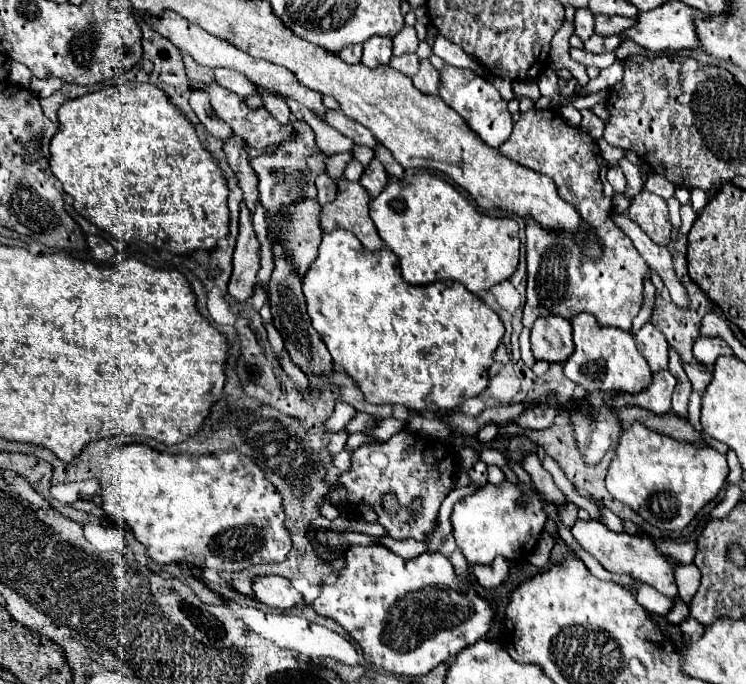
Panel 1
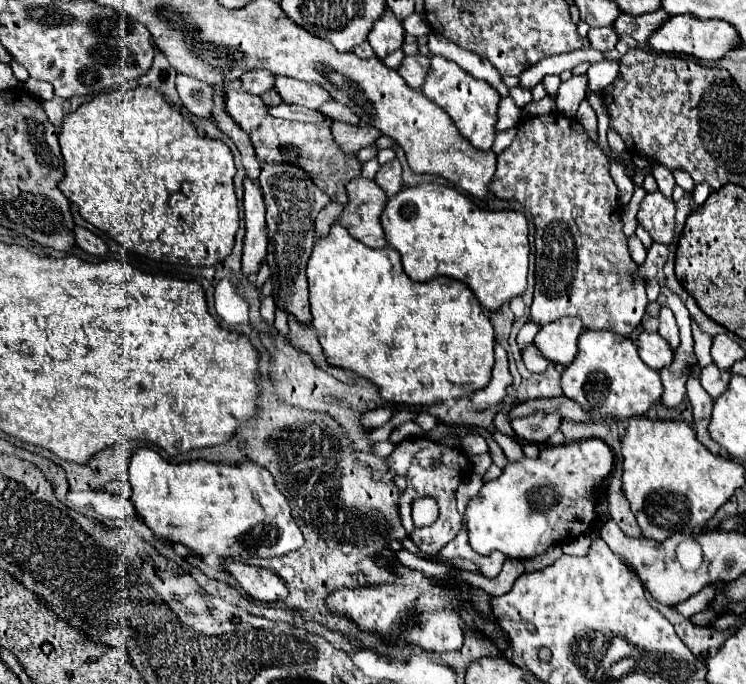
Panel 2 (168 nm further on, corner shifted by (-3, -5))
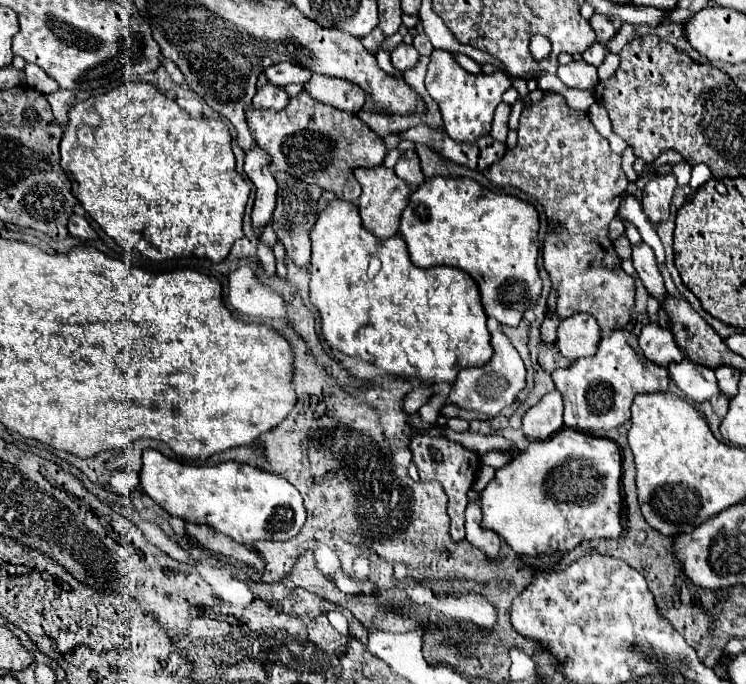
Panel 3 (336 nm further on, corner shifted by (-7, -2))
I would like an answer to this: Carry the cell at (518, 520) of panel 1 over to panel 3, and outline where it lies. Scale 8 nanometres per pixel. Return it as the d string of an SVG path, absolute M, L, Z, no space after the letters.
M560 429L556 435L552 435L546 441L532 441L524 453L520 453L514 461L504 465L502 469L496 471L496 477L486 485L486 489L480 493L480 505L482 505L482 527L496 531L518 555L528 555L528 557L538 557L544 553L558 553L558 551L570 551L578 547L582 541L592 541L592 539L618 539L624 525L622 525L622 493L620 493L620 481L622 481L622 453L620 447L606 439L606 437L594 437L590 433L580 433L574 429Z

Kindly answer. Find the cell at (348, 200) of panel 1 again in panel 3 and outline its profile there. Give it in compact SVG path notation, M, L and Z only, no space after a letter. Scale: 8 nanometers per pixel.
M378 165L374 169L358 167L354 169L354 177L362 185L358 207L360 207L360 217L362 217L364 227L380 239L394 237L398 233L398 221L400 221L402 209L406 209L406 201L410 201L410 193L412 193L410 185L406 185L406 181L402 181L392 169L384 165Z

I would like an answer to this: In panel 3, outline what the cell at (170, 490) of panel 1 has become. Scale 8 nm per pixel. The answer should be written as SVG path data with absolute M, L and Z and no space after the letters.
M146 449L142 455L140 483L144 493L172 517L212 525L216 531L244 545L260 539L288 541L298 535L306 523L306 509L294 485L274 473L236 461L218 465L188 465L168 459L156 449Z

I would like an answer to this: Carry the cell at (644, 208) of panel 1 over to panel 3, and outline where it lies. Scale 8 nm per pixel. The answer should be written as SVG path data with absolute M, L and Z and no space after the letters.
M674 173L654 175L648 179L646 187L642 189L642 209L652 223L662 223L668 219L674 189L676 189Z

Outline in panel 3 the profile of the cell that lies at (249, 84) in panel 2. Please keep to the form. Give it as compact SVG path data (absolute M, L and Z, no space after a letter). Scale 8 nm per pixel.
M276 63L270 69L266 69L266 77L270 83L284 87L288 83L306 83L312 77L312 73L310 69L302 69L294 63Z

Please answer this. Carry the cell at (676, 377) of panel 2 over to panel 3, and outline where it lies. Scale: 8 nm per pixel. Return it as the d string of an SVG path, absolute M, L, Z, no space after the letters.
M684 359L682 363L672 363L668 367L670 377L676 381L676 385L686 393L692 401L710 401L714 395L720 395L716 375L712 369L706 369L702 365L694 365L692 361Z

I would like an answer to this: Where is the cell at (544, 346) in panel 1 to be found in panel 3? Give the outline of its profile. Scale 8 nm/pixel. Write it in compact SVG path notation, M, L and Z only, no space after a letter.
M578 313L568 319L562 319L558 327L556 345L564 357L580 359L580 357L594 355L600 339L602 333L598 321L588 313Z

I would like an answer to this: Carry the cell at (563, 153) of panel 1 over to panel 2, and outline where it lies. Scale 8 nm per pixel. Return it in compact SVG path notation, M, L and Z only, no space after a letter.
M544 114L544 116L536 116L534 120L524 120L518 126L518 134L516 134L514 142L510 144L510 148L506 148L502 154L498 154L498 170L494 174L494 182L492 182L490 190L494 192L496 198L516 198L524 208L530 210L530 214L534 218L534 226L536 226L536 234L534 234L534 238L536 238L536 288L534 288L534 302L530 308L530 322L544 326L544 324L550 324L550 322L562 318L562 316L576 316L582 320L584 328L610 330L620 336L630 336L630 332L640 324L642 316L646 314L648 298L646 298L646 290L644 290L644 280L638 276L638 264L632 260L630 250L628 250L628 238L622 232L618 188L610 176L608 158L602 154L598 144L594 144L588 138L582 124L570 122L566 116L560 116L560 114Z

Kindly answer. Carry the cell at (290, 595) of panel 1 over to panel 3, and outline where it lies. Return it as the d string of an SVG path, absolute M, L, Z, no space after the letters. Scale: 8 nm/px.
M186 523L186 531L188 535L200 543L202 547L218 553L218 555L228 555L234 561L242 561L252 565L256 571L264 571L264 561L260 561L256 551L246 549L242 543L236 543L230 537L224 537L222 533L218 533L216 529L212 529L210 525L194 525L194 523Z

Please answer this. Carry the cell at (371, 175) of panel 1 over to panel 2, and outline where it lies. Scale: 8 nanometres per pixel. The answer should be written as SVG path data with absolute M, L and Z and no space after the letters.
M394 160L386 162L380 166L374 182L386 192L386 196L394 196L400 192L402 188L402 168L400 168L400 162L396 160L396 170L394 170Z

